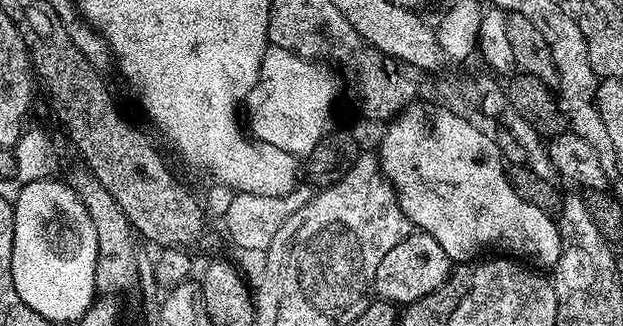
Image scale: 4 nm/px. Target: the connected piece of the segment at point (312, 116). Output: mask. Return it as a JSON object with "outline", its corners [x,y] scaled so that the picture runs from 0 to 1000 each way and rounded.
{"outline":[[[432,138],[414,245],[395,304],[395,387],[409,433],[453,454],[453,466],[493,479],[504,442],[528,408],[535,383],[533,322],[539,313],[539,239],[520,202],[525,199]]]}

